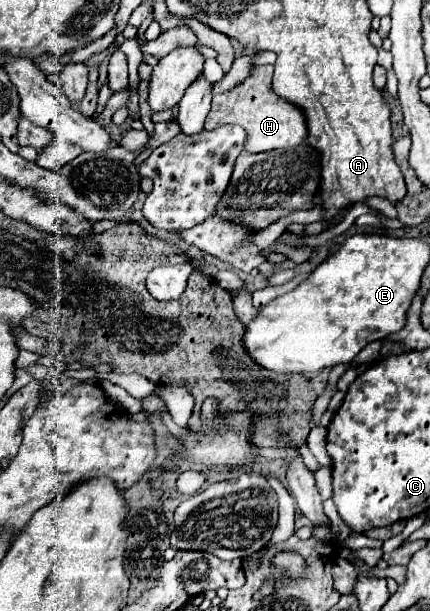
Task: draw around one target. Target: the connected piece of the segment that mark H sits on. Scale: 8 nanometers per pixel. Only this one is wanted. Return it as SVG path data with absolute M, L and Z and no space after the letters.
M257 65L243 83L233 87L223 95L215 95L211 103L211 111L205 121L205 129L215 129L219 125L235 123L247 131L245 149L251 153L271 151L271 149L291 149L307 141L307 119L299 107L279 99L275 91L271 91L273 65Z

